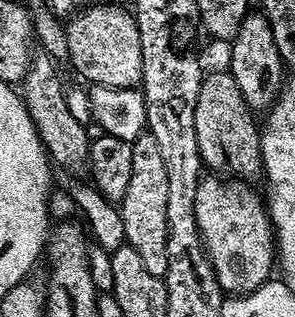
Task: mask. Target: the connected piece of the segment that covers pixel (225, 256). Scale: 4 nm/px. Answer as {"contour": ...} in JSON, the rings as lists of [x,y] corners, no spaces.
{"contour":[[[222,177],[203,178],[196,189],[196,225],[200,229],[202,244],[206,256],[210,259],[212,269],[216,273],[216,281],[222,286],[227,296],[247,295],[271,282],[276,271],[276,232],[270,217],[267,204],[253,191],[246,181],[230,181],[225,183]]]}

